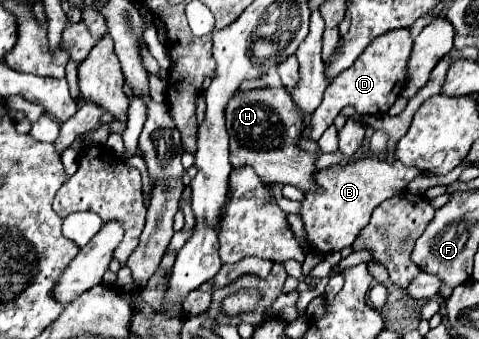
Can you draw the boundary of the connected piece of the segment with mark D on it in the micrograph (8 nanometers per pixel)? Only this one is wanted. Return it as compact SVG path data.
M398 29L384 33L376 37L364 53L356 59L356 63L342 71L336 79L332 79L326 87L324 99L318 105L318 109L312 113L310 119L310 139L318 141L322 133L332 125L334 117L344 109L344 107L354 107L360 115L384 115L388 109L394 105L394 101L400 95L400 89L404 87L406 81L406 63L412 51L412 37L408 29Z

